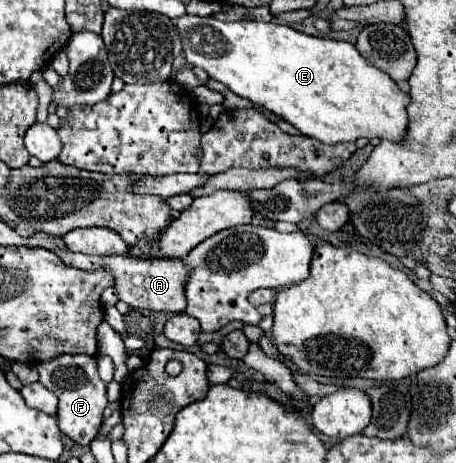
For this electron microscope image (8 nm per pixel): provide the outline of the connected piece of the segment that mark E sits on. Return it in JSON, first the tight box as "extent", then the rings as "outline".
{"extent":[175,16,409,144],"outline":[[[181,16],[175,20],[177,32],[181,36],[183,54],[189,66],[203,68],[209,78],[225,84],[231,92],[241,98],[259,104],[285,122],[293,124],[301,134],[317,138],[323,144],[355,142],[359,136],[365,138],[387,138],[401,140],[407,124],[407,104],[409,94],[403,94],[397,84],[385,76],[379,68],[373,68],[359,50],[349,42],[337,42],[329,38],[315,38],[293,30],[291,26],[275,22],[255,22],[255,20],[235,20],[223,22],[213,16]]]}

